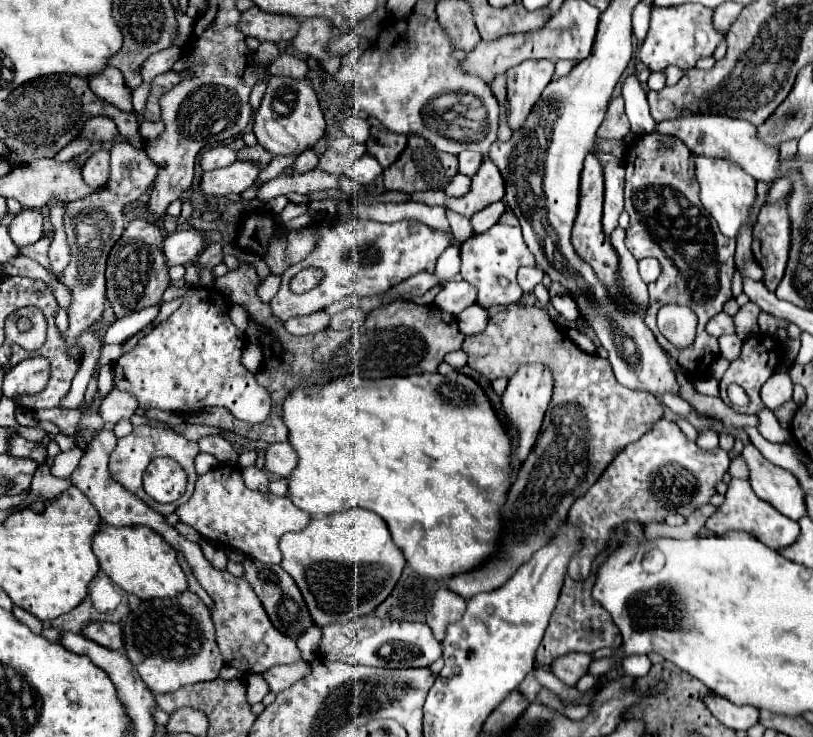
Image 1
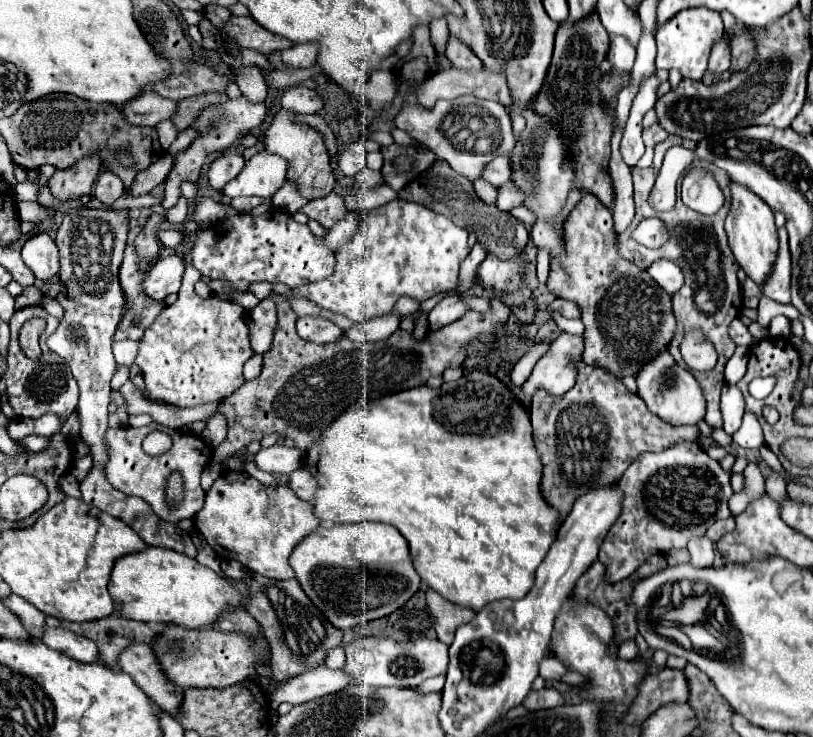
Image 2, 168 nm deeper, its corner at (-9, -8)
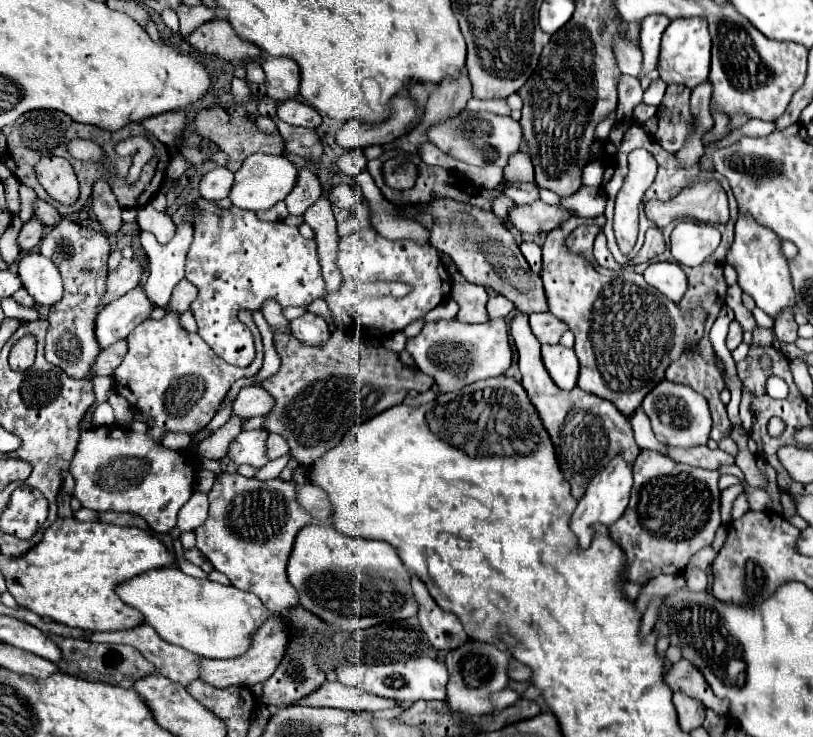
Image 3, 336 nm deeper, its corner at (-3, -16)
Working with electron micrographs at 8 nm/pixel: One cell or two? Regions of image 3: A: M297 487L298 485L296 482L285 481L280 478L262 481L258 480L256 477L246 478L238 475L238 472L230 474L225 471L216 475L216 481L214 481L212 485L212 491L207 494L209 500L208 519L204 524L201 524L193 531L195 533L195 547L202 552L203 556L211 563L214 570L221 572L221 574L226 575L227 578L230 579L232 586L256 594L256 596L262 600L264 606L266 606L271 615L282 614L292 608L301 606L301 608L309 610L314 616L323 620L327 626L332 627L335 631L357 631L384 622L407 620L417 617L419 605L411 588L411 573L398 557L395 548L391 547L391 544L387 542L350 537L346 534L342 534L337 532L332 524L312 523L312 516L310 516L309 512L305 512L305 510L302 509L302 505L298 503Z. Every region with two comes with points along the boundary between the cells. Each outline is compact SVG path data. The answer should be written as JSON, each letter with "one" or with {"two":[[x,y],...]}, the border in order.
{"A":{"two":[[311,523],[308,523],[295,536],[286,562],[287,579],[295,589],[300,605]]}}

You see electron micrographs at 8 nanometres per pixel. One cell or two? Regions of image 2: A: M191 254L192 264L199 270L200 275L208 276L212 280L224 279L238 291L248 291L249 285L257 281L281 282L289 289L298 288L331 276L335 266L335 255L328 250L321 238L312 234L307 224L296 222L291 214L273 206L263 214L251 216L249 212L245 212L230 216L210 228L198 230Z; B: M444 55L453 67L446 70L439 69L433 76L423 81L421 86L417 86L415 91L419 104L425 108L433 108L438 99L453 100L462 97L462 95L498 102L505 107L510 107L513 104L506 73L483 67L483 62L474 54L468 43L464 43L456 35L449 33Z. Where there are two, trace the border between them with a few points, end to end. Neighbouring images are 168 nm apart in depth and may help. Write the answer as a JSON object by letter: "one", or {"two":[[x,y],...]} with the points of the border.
{"A":"one","B":{"two":[[482,66],[479,70],[453,67]]}}

